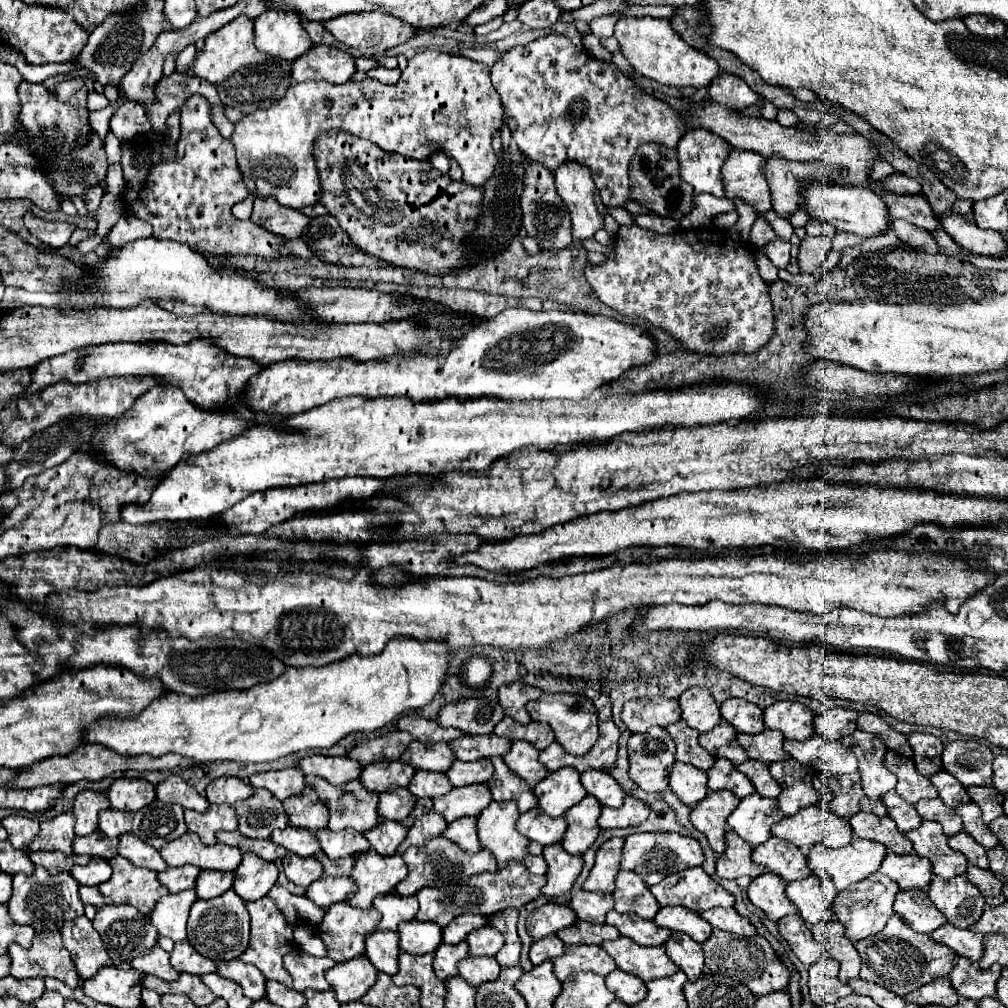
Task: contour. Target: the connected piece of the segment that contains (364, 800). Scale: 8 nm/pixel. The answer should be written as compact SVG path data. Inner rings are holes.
M315 777L313 789L317 791L321 803L329 809L329 829L343 831L355 829L365 833L379 823L377 801L379 795L367 791L361 781L347 781L343 785L331 785L323 777Z

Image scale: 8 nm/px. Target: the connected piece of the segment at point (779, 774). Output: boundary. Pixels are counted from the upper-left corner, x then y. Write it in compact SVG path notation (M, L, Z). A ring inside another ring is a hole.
M795 759L771 763L771 777L781 785L781 795L777 803L785 815L795 815L801 807L813 805L819 801L819 793L813 787L811 771Z

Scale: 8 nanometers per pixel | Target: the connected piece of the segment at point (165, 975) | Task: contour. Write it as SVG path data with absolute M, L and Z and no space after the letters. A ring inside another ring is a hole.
M157 945L153 949L149 949L147 953L137 955L131 961L131 967L141 971L141 973L153 973L165 981L175 981L179 977L179 973L169 963L169 953Z

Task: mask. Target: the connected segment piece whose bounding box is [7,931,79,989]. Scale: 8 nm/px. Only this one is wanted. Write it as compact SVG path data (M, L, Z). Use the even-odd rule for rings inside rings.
M41 931L35 933L35 939L29 949L19 947L17 943L11 943L9 947L9 957L11 957L11 975L17 979L29 979L29 977L53 977L75 989L79 985L79 975L75 971L73 961L69 959L69 951L61 943L59 931Z

